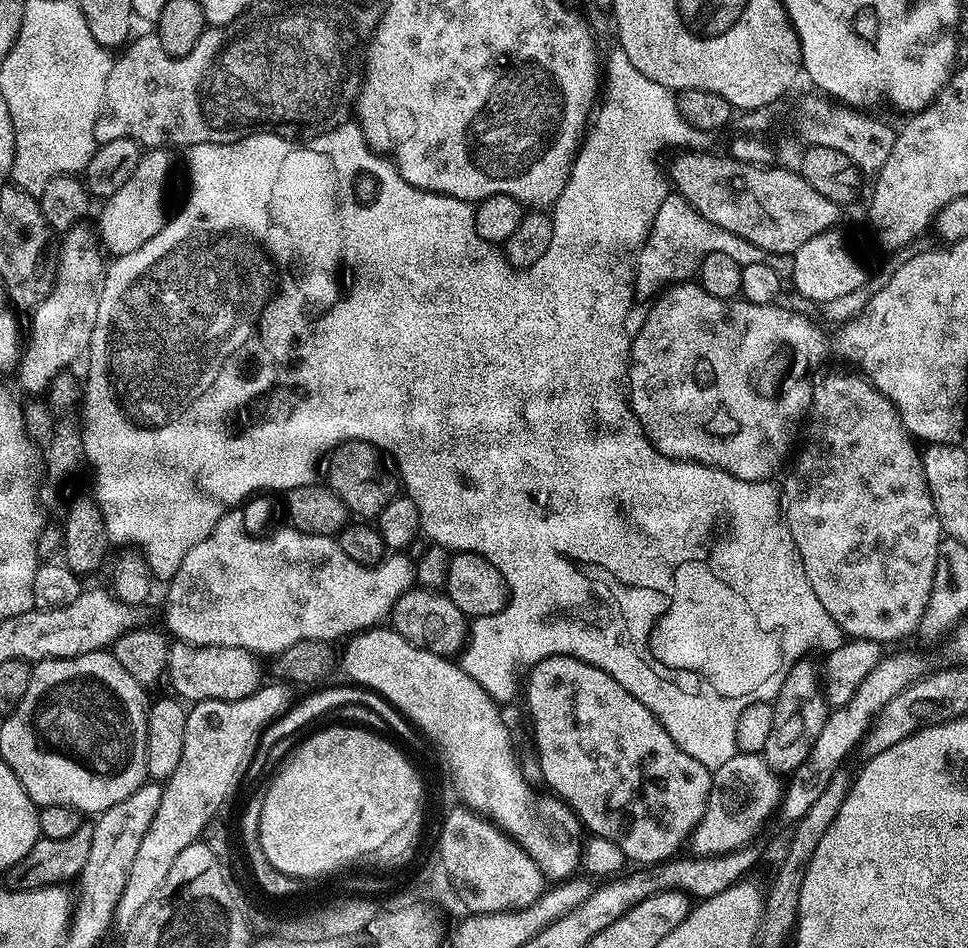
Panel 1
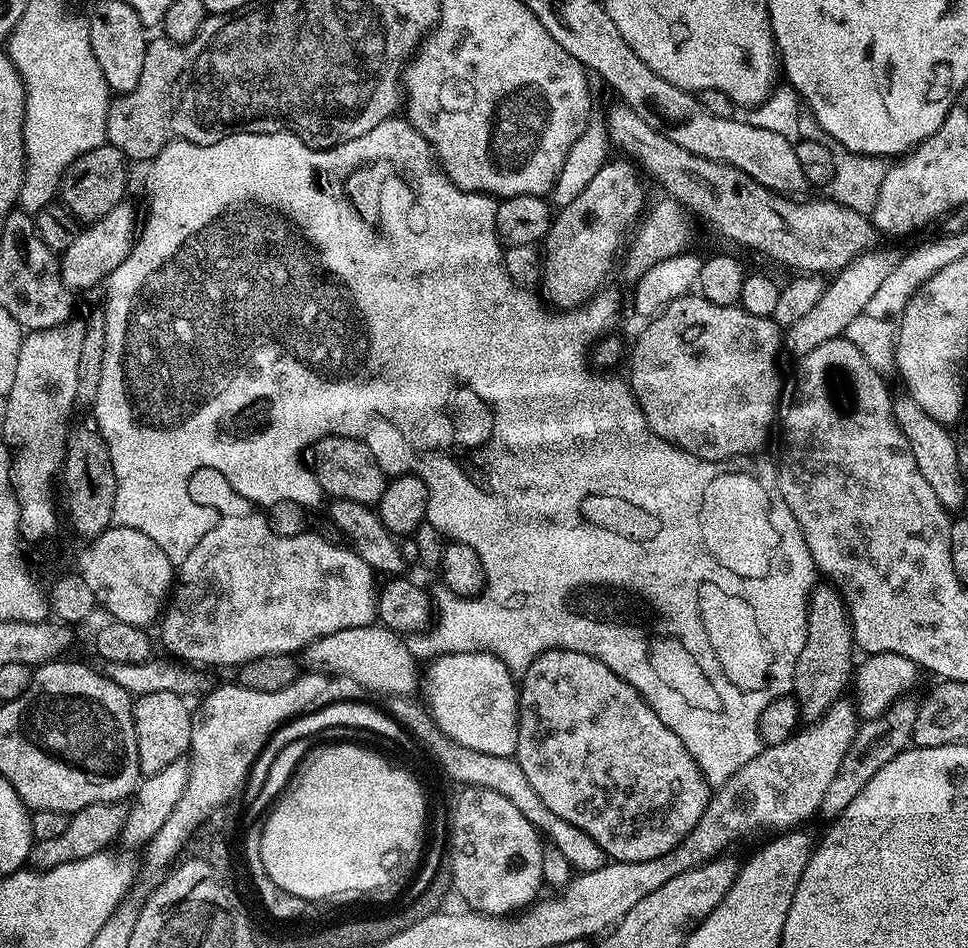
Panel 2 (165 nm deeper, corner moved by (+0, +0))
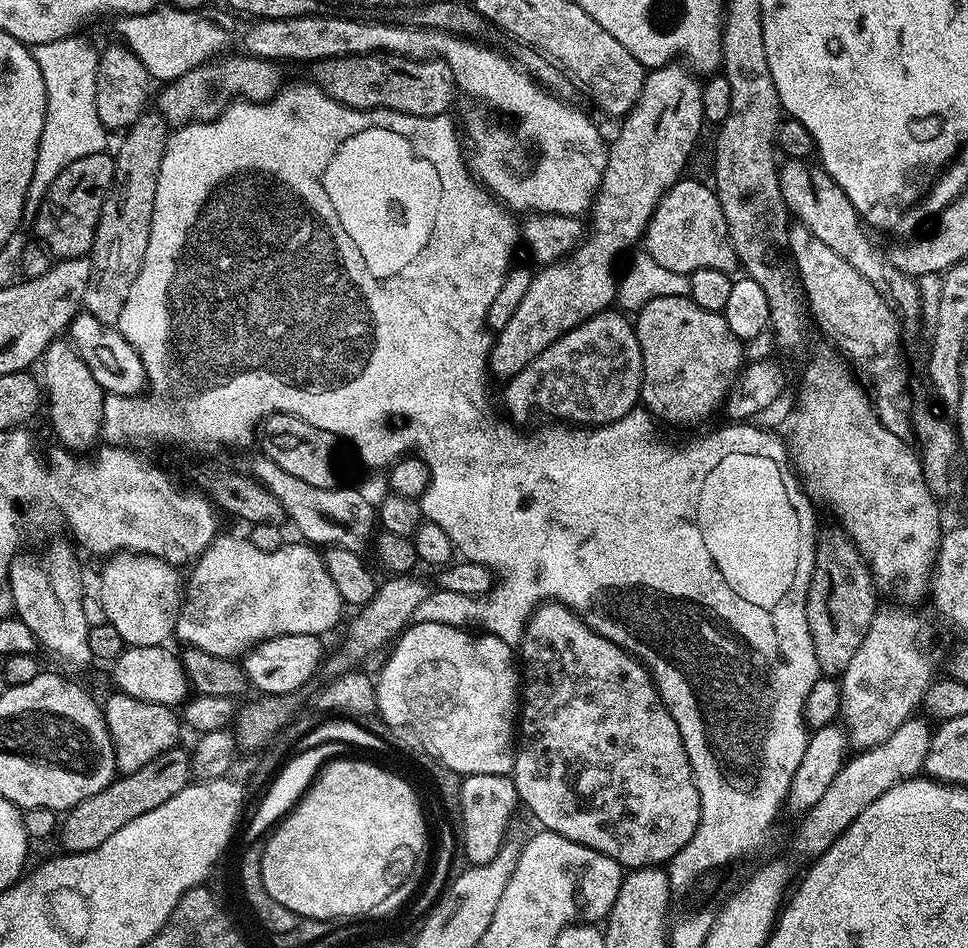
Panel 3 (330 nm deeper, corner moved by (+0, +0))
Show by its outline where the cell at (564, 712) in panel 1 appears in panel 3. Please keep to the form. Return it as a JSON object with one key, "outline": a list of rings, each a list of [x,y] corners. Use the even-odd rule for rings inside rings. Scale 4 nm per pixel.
{"outline":[[[545,602],[532,613],[528,625],[518,645],[518,668],[522,673],[522,703],[518,708],[518,747],[516,761],[510,773],[516,783],[516,795],[519,803],[532,811],[541,829],[557,832],[582,846],[590,846],[618,862],[621,868],[651,868],[667,865],[669,860],[694,838],[700,821],[700,799],[696,783],[692,777],[690,758],[686,754],[686,746],[682,742],[682,734],[678,734],[678,726],[674,718],[670,718],[670,710],[662,702],[659,690],[652,682],[652,675],[647,668],[631,656],[624,648],[614,642],[602,638],[594,630],[590,630],[579,619],[575,612],[562,604]]]}

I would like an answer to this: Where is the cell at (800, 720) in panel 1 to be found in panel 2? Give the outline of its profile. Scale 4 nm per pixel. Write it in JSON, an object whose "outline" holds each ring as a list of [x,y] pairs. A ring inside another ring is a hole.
{"outline":[[[820,582],[808,596],[808,629],[802,654],[794,666],[792,692],[800,704],[800,713],[808,722],[815,722],[828,711],[829,706],[845,695],[844,687],[854,676],[854,641],[852,622],[848,619],[848,607],[840,596],[839,588],[828,582]]]}

